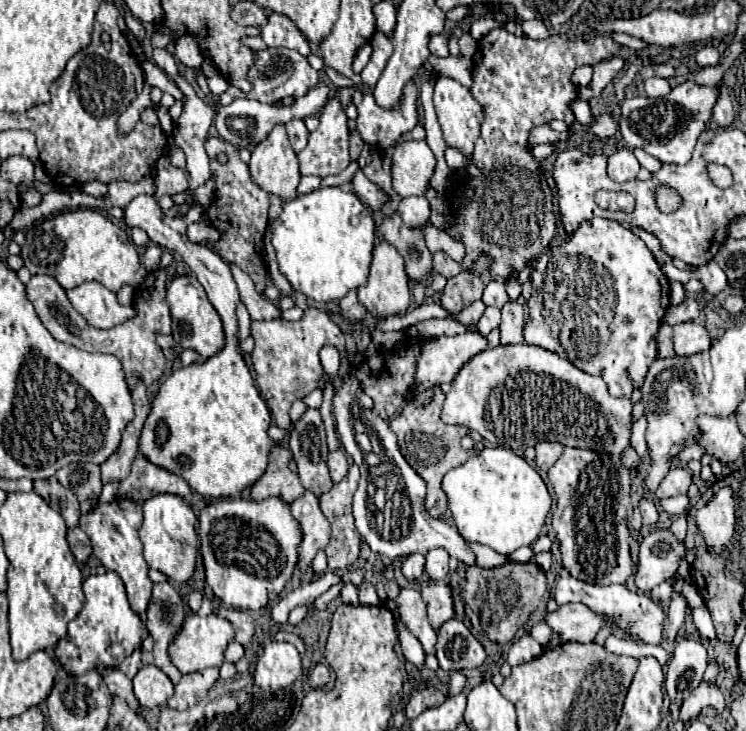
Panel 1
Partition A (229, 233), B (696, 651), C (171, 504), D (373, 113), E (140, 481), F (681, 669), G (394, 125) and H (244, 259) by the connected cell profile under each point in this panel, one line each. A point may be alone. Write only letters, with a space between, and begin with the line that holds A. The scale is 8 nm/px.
A H
B F
C
D G
E

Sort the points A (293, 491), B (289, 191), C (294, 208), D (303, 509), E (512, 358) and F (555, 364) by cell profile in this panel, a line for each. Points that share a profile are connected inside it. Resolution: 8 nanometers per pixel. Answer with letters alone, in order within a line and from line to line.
A
B
C
D
E F

